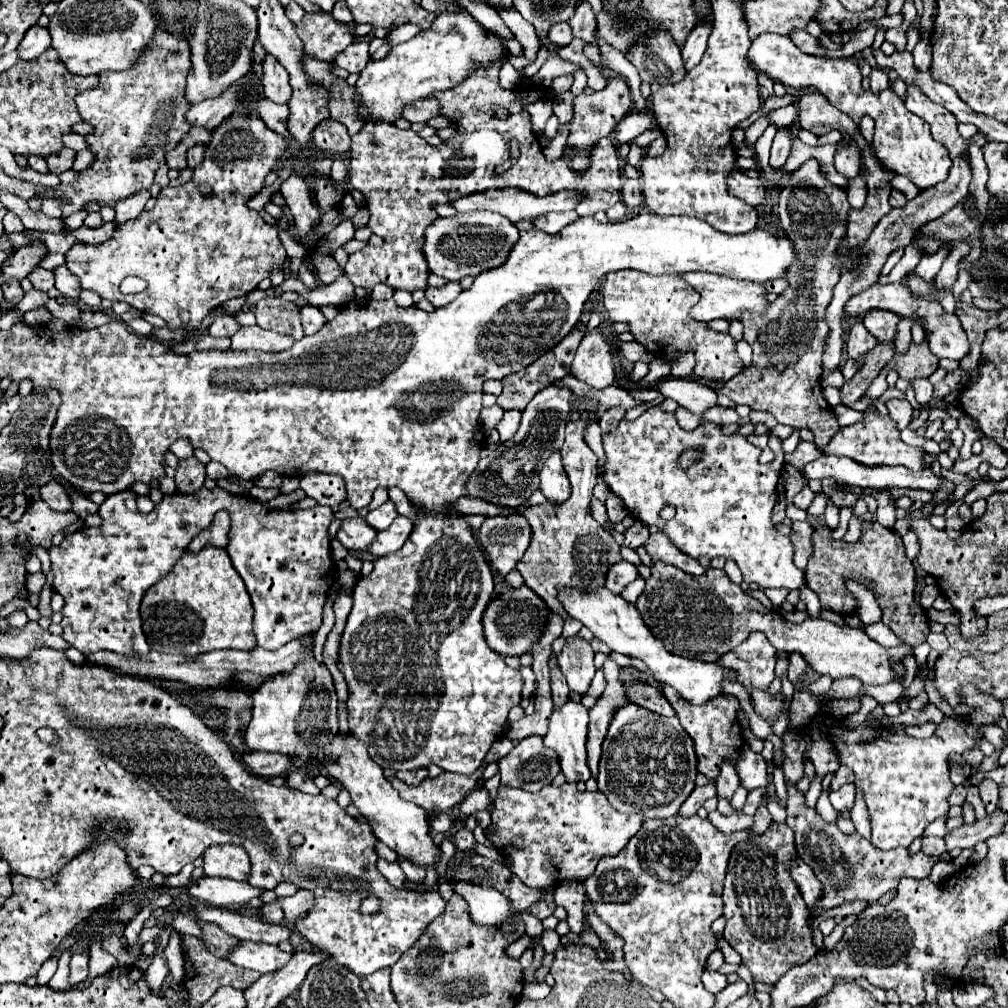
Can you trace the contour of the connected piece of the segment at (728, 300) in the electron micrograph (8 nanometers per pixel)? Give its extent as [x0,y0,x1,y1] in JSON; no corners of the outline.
[684,272,770,322]

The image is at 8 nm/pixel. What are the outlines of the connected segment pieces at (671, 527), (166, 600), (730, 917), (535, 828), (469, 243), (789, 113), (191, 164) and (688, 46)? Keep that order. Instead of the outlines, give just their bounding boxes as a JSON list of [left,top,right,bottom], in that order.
[[600,408,806,590],[140,546,256,656],[724,824,816,984],[488,782,642,888],[424,212,520,280],[770,104,796,128],[186,146,204,170],[682,20,712,70]]

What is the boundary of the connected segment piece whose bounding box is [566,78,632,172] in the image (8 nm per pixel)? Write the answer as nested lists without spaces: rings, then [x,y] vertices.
[[[612,78],[602,92],[594,92],[590,96],[588,94],[576,96],[576,100],[574,100],[574,120],[572,120],[570,136],[568,136],[566,144],[576,146],[580,150],[580,154],[576,154],[570,168],[576,168],[578,172],[582,172],[588,166],[586,154],[588,154],[590,146],[602,136],[612,136],[620,118],[624,118],[630,112],[630,108],[632,108],[632,94],[630,94],[630,88],[628,88],[624,78]]]

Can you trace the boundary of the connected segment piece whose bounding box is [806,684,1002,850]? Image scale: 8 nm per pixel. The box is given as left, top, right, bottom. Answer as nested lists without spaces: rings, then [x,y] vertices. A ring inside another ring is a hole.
[[[974,684],[960,686],[958,694],[960,694],[962,704],[972,706],[974,710],[966,716],[966,720],[944,716],[944,720],[938,724],[934,736],[928,738],[928,740],[918,740],[918,738],[908,736],[904,724],[888,724],[888,726],[882,724],[880,720],[886,716],[882,706],[876,706],[868,714],[868,718],[860,726],[856,726],[852,730],[842,726],[842,720],[834,718],[828,712],[820,712],[820,714],[816,714],[814,718],[808,720],[806,728],[808,730],[818,730],[820,734],[824,734],[830,740],[830,744],[836,748],[840,766],[848,766],[854,772],[854,788],[862,790],[862,794],[864,794],[864,802],[868,806],[870,822],[872,822],[872,840],[870,842],[876,848],[880,848],[880,850],[892,850],[892,848],[898,848],[898,846],[908,848],[914,838],[922,836],[924,828],[930,822],[934,822],[936,818],[948,814],[948,810],[950,810],[948,796],[954,790],[954,784],[950,780],[950,762],[948,762],[950,754],[962,754],[966,750],[978,748],[978,742],[984,738],[982,728],[986,724],[996,726],[998,720],[1002,718],[1002,700],[996,700],[994,696],[990,696],[990,694],[982,692],[980,688],[976,688]]]

